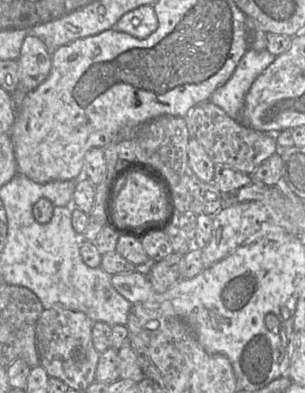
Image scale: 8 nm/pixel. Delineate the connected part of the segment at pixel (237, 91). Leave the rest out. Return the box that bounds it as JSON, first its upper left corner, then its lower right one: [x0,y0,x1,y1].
[210,49,276,121]

